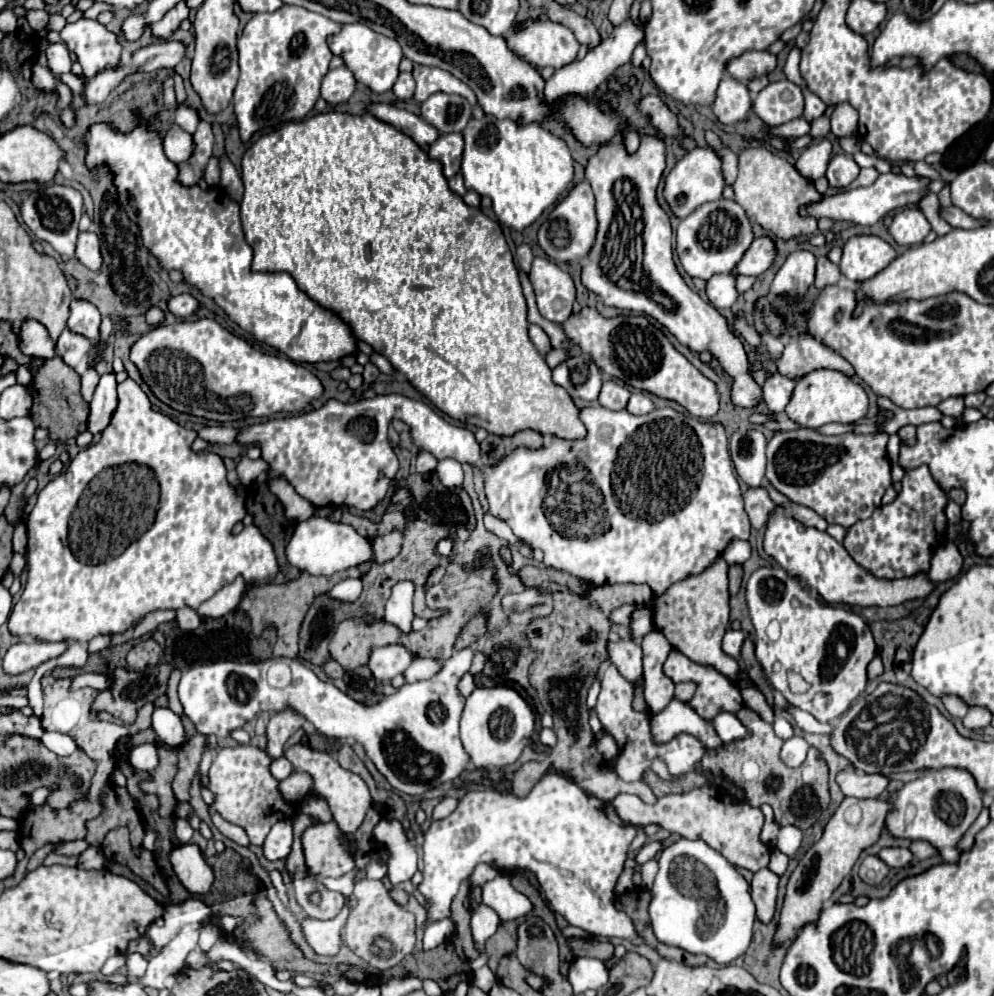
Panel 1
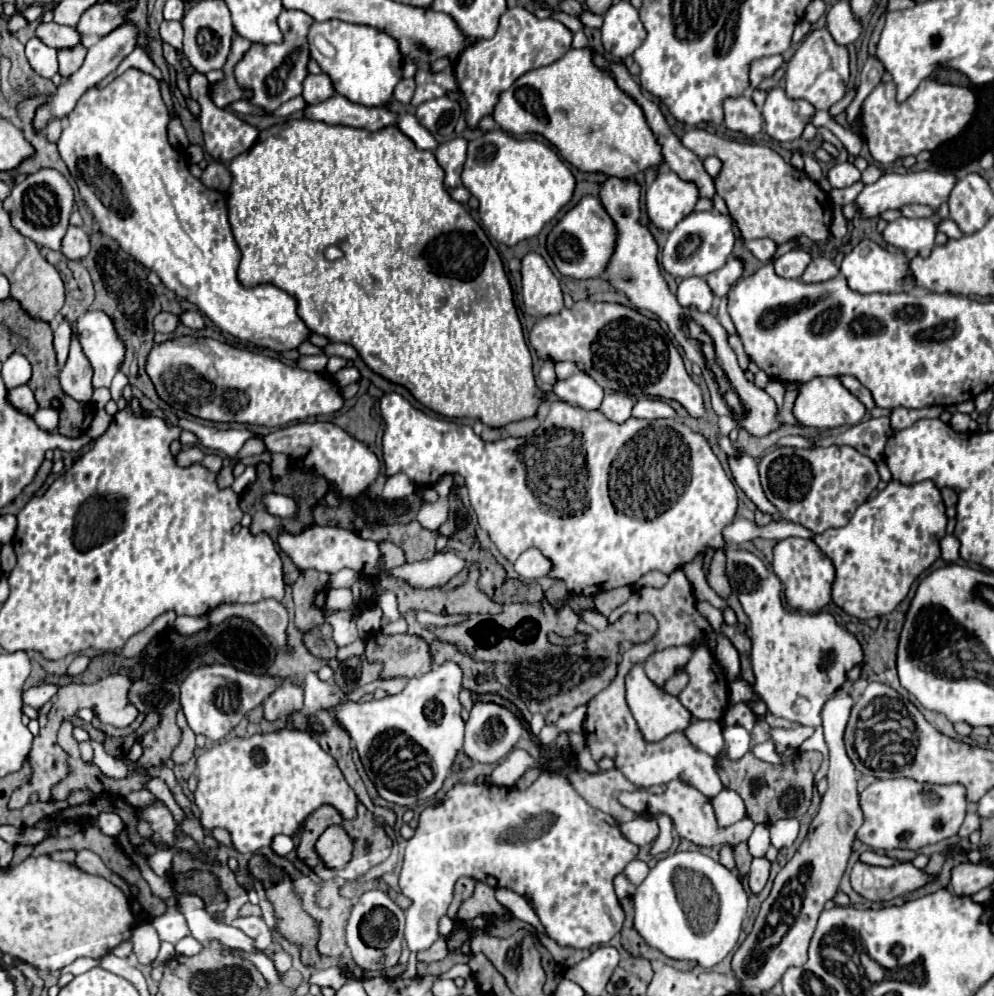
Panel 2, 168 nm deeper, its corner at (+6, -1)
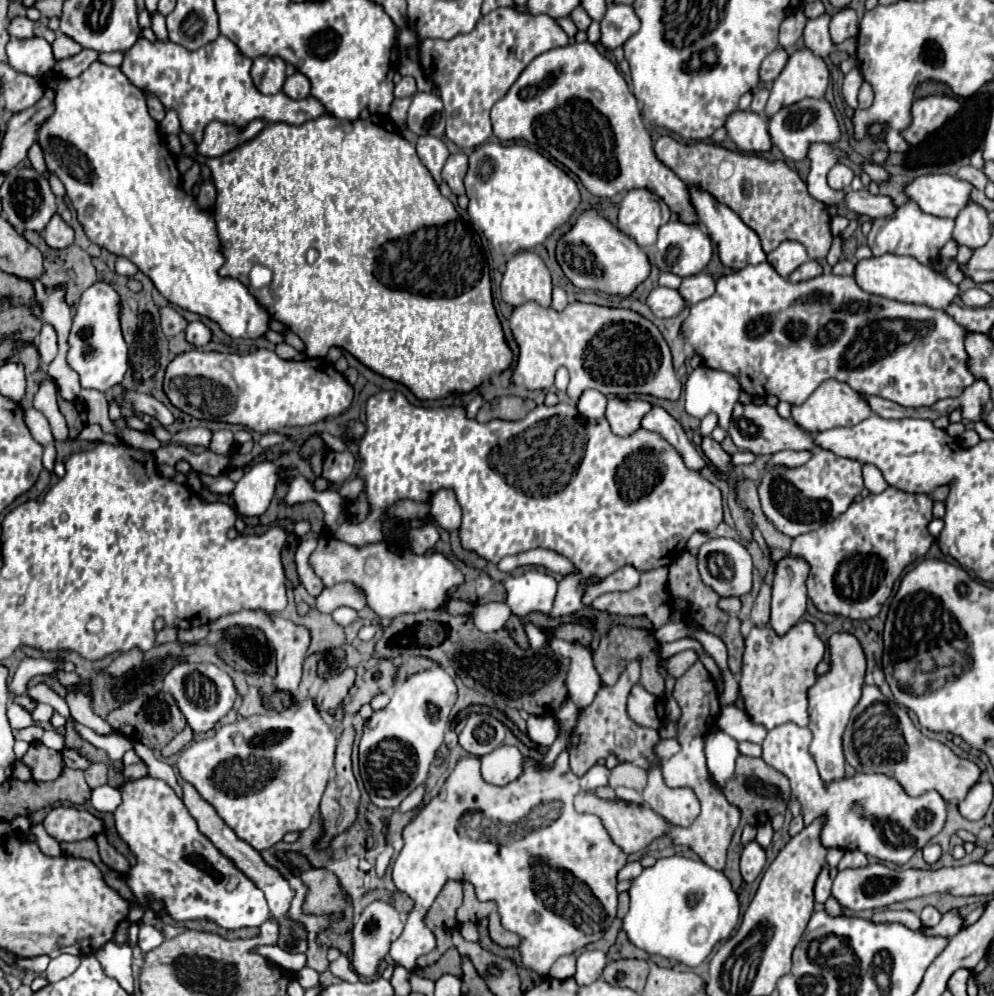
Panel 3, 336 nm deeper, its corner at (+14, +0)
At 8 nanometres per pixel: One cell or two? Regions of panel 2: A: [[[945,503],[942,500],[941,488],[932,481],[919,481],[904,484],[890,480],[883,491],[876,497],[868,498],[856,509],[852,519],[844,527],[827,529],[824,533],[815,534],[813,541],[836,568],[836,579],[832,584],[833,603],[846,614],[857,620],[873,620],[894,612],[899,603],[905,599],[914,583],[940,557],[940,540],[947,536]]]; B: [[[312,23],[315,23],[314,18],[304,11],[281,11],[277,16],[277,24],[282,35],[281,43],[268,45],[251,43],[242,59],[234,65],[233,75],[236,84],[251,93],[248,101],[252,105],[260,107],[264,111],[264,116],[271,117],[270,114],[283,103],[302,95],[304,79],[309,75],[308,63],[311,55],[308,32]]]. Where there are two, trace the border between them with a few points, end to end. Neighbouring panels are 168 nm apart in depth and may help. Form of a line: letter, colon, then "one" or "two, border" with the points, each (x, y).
A: one
B: one

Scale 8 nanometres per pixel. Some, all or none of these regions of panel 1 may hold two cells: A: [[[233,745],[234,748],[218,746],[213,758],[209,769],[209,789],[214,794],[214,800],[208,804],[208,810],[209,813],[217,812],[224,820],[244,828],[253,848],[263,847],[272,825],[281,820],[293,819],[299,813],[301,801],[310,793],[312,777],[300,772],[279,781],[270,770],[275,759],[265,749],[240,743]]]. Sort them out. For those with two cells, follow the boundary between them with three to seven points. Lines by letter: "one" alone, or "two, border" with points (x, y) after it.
A: two, border (279, 781), (278, 788), (283, 797), (290, 801), (300, 802)

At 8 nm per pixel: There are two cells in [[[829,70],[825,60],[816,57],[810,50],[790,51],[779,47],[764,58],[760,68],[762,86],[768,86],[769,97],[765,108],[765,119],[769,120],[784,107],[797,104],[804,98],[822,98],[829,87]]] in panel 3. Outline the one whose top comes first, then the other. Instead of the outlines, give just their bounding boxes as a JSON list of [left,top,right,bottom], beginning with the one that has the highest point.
[[760,47,790,86],[765,50,829,120]]

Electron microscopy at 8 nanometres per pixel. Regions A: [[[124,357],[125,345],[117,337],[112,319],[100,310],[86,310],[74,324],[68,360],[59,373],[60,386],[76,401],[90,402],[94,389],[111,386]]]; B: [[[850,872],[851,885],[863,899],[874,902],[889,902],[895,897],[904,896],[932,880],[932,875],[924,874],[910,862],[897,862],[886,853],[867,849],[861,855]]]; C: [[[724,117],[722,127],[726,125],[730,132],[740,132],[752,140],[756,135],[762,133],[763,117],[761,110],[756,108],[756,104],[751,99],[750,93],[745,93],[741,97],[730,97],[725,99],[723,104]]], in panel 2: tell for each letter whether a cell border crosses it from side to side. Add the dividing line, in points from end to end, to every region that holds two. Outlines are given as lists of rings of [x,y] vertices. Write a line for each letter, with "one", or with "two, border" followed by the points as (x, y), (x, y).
A: two, border (74, 332), (83, 354), (90, 363), (92, 369), (91, 386), (93, 389)
B: two, border (859, 860), (879, 866), (891, 866), (897, 862)
C: one

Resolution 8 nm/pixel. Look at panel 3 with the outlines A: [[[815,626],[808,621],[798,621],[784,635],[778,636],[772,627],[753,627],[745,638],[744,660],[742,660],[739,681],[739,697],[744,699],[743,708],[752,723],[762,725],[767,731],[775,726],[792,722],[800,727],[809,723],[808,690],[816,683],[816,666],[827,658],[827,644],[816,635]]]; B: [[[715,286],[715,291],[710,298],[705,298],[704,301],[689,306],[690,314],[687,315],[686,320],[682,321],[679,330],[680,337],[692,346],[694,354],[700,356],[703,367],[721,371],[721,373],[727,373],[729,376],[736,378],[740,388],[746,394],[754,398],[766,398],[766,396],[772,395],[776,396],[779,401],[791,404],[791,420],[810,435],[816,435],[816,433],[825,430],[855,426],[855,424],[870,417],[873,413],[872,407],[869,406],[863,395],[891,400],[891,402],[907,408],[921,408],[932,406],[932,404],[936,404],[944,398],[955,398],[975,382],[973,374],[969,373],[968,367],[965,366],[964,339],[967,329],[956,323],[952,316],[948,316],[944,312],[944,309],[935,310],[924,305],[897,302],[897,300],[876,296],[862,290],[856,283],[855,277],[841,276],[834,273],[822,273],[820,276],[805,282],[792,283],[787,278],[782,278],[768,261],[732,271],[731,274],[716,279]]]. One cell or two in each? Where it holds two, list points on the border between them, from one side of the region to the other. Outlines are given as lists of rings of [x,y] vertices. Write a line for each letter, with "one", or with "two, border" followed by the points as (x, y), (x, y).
A: one
B: two, border (863, 394), (849, 384), (831, 378), (825, 380), (802, 403), (792, 406)

